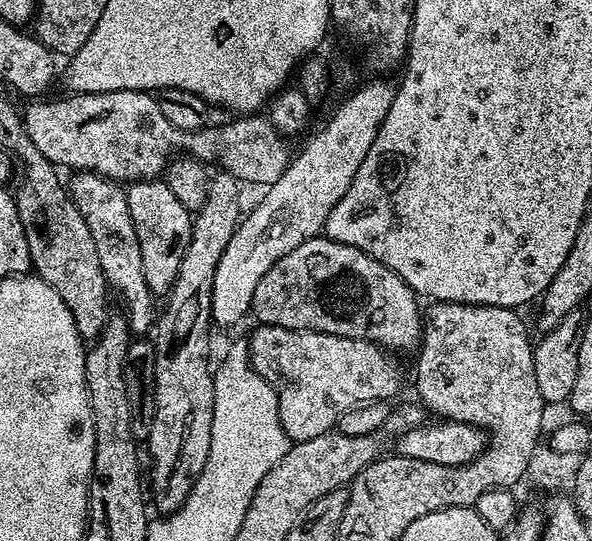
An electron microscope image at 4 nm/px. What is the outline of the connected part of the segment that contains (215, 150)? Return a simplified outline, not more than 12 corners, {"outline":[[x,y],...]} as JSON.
{"outline":[[146,92],[22,108],[61,169],[154,180],[173,157],[245,185],[282,178],[289,141],[264,114],[170,126]]}

